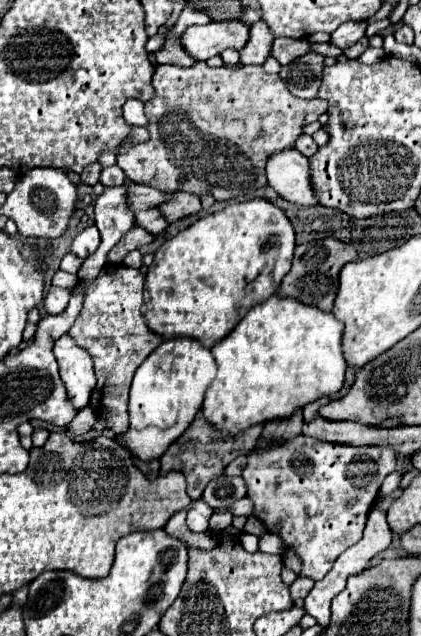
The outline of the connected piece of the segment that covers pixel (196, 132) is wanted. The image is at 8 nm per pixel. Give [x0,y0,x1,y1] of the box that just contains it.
[118,62,328,200]

